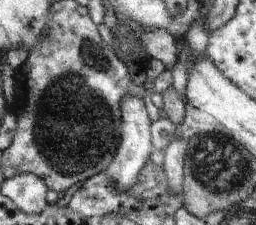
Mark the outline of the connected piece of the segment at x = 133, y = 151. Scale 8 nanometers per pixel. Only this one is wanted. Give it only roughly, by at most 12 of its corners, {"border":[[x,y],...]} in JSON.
{"border":[[142,98],[122,102],[122,145],[106,170],[115,186],[137,186],[154,150]]}

